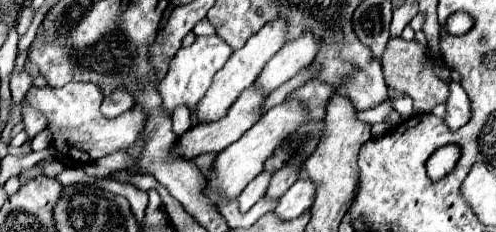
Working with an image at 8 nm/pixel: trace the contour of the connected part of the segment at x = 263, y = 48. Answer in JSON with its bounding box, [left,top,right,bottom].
[197,19,287,123]

